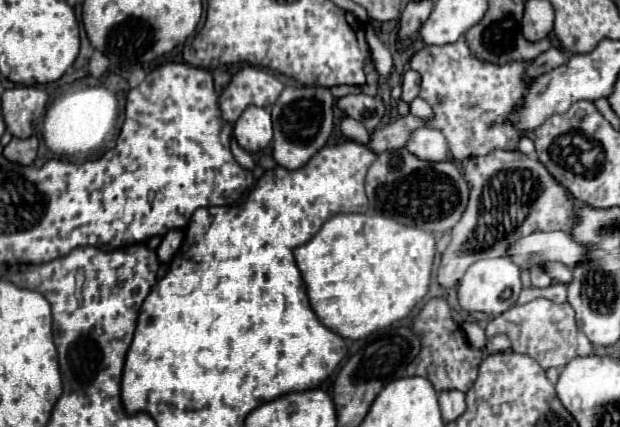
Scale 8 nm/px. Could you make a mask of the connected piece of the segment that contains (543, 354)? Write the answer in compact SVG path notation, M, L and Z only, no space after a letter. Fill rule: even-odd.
M533 299L525 305L515 305L509 311L491 319L485 331L489 339L497 333L505 333L511 339L513 353L525 353L533 357L543 369L549 369L549 367L561 369L571 359L579 355L589 355L593 351L593 343L575 325L573 307L569 303L559 305L549 299Z

